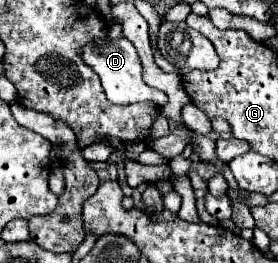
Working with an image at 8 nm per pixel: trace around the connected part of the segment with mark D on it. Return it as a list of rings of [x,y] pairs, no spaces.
[[[96,38],[86,44],[82,58],[100,76],[102,86],[106,88],[104,90],[106,98],[112,104],[134,104],[134,102],[150,100],[150,102],[158,104],[160,108],[166,106],[168,96],[162,90],[154,90],[152,86],[146,86],[146,82],[142,78],[142,64],[138,60],[138,52],[134,50],[134,44],[130,44],[130,40],[126,40],[126,38],[118,38],[118,40]]]

